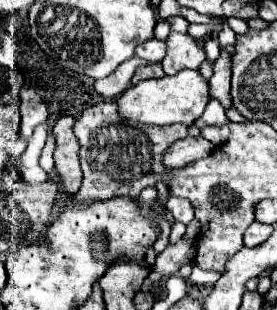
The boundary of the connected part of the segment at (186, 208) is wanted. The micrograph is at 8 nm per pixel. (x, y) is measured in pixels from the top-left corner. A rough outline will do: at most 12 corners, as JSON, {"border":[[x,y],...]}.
{"border":[[181,197],[167,199],[167,211],[175,221],[189,223],[193,207]]}

